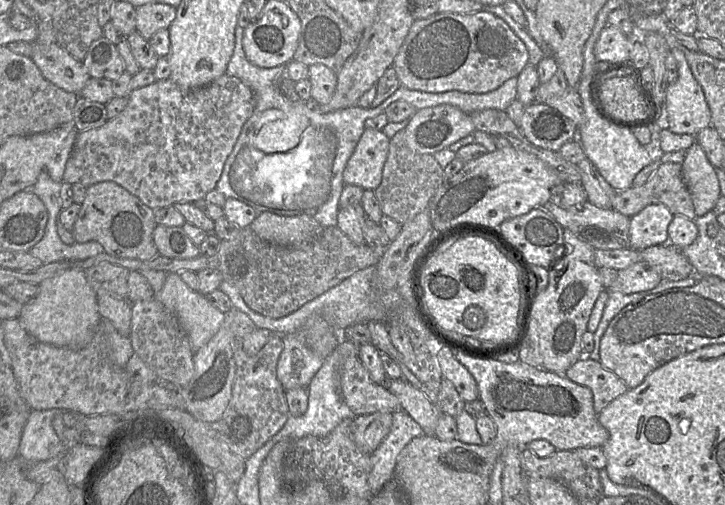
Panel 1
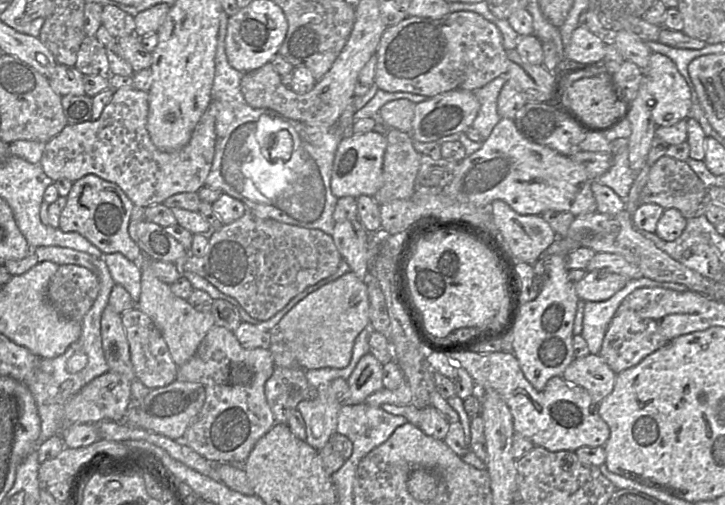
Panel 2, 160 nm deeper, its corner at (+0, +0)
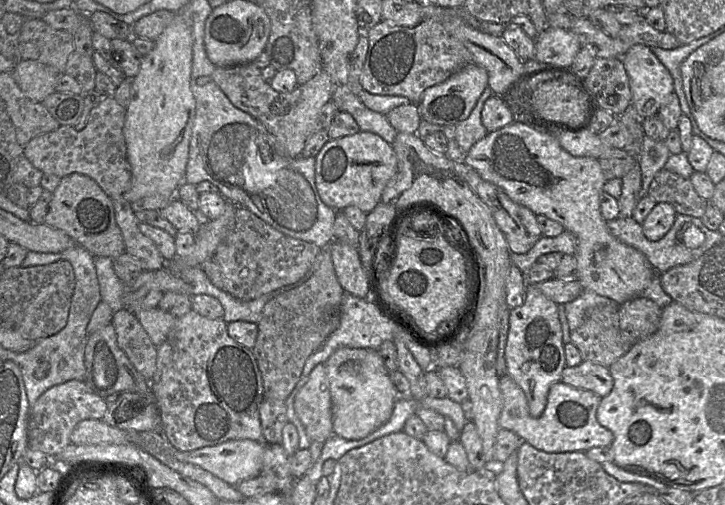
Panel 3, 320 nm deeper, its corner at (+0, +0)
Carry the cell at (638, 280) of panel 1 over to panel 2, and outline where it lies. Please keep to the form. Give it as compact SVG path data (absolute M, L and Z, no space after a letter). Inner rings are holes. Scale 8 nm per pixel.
M596 270L575 282L574 288L580 300L605 301L621 290L629 280L633 279L606 270Z

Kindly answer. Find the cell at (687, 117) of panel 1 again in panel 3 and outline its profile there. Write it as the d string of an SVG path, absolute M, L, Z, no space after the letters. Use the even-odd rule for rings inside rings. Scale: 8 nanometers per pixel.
M642 44L631 46L621 59L629 77L632 93L631 104L643 119L658 115L661 106L666 102L666 98L674 91L670 72L655 56L652 49Z

